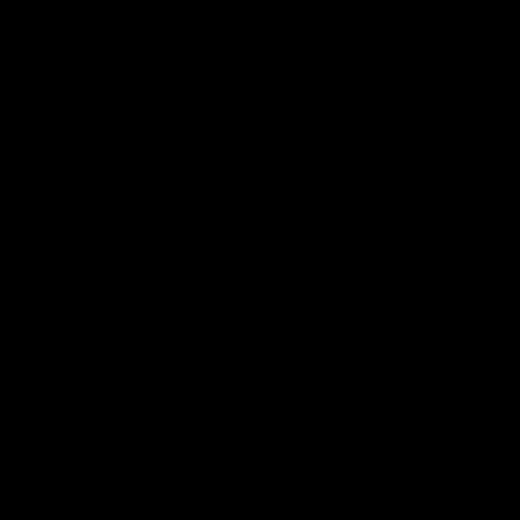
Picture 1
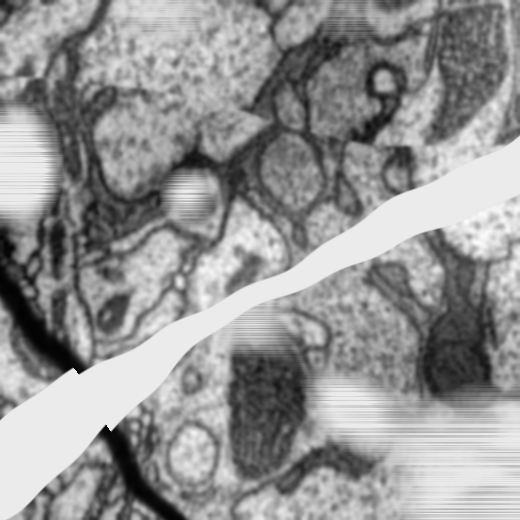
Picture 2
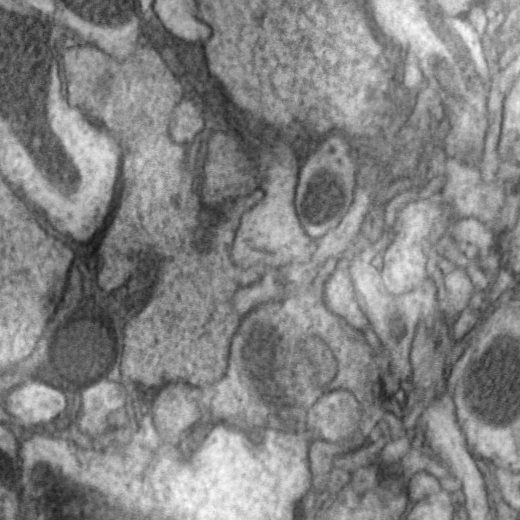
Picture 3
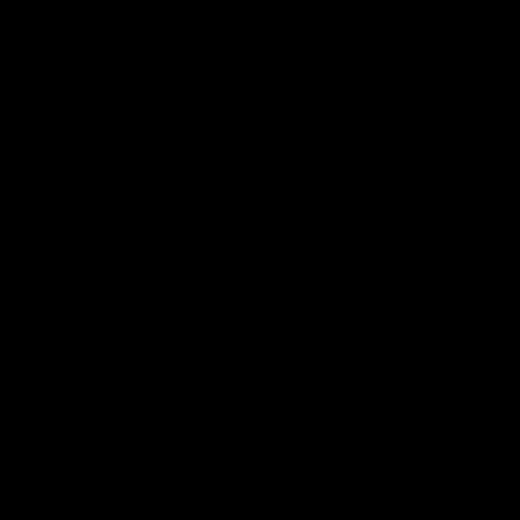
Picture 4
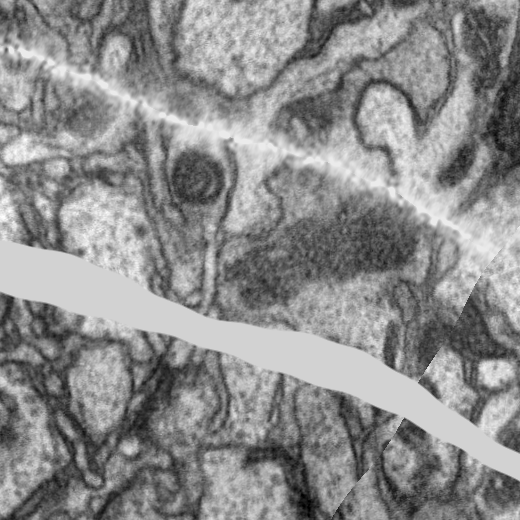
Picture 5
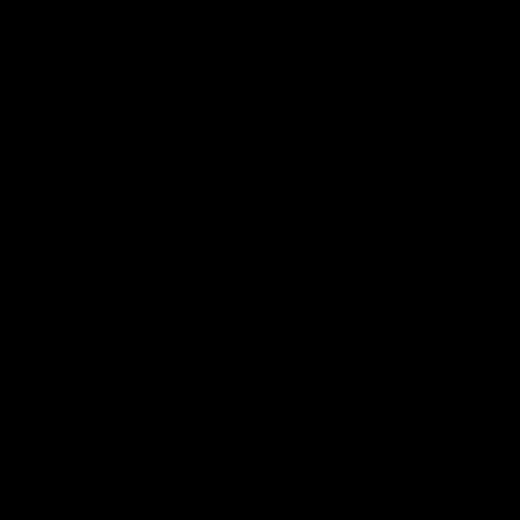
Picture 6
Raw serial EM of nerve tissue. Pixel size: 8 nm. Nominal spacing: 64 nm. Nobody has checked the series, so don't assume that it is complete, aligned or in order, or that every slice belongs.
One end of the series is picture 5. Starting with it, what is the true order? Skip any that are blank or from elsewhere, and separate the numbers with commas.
5, 3, 2

